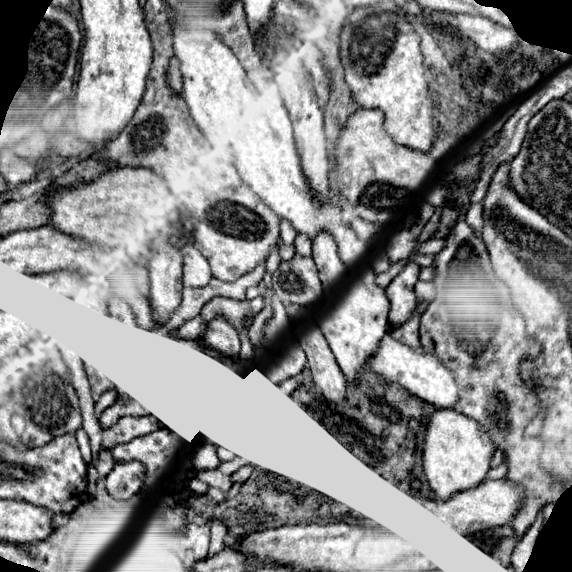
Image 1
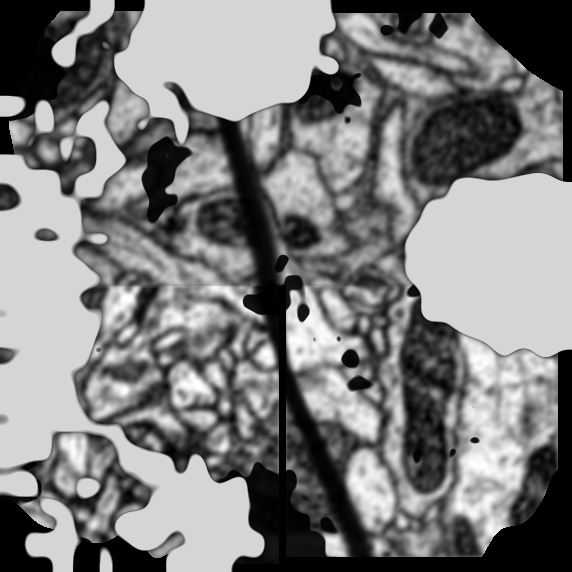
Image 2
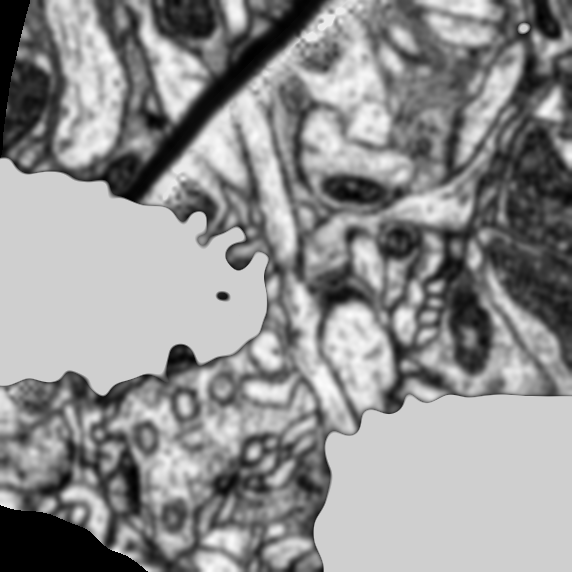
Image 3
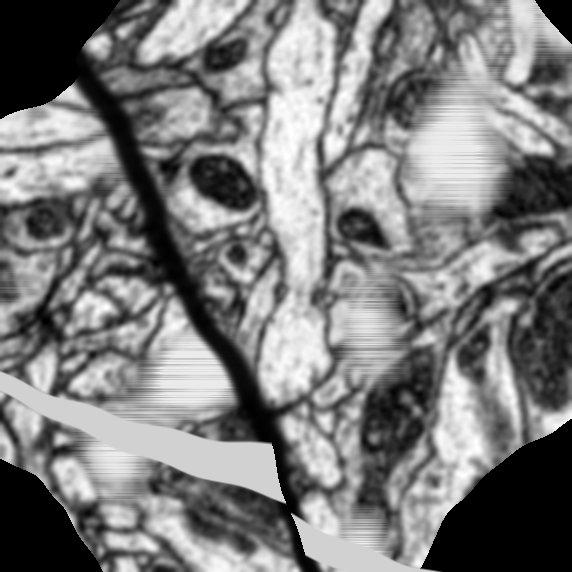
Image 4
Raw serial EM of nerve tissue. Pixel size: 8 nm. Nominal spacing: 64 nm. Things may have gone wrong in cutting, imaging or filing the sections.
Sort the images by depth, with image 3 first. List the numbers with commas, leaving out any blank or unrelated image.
3, 1, 4, 2

